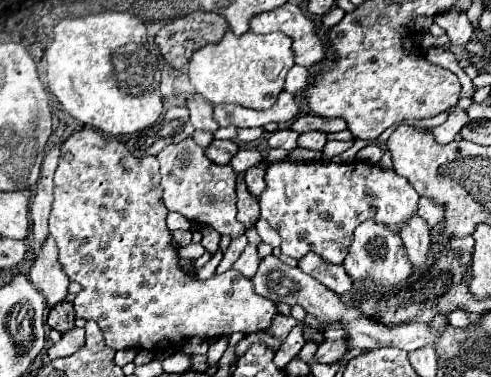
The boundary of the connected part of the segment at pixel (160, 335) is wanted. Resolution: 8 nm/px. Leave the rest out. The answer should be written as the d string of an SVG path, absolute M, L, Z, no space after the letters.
M91 128L79 130L73 136L69 136L65 140L65 144L61 146L61 158L59 158L59 166L55 172L55 200L53 200L53 210L49 216L49 232L57 242L59 248L59 262L65 270L65 274L79 282L83 286L83 290L77 294L73 306L75 306L75 316L77 318L85 318L85 320L95 320L99 324L99 328L103 330L105 336L105 344L113 350L125 350L125 348L139 348L139 350L151 350L151 352L161 352L161 350L169 350L169 348L177 348L183 342L199 336L199 338L221 338L221 336L229 336L233 332L243 332L243 334L251 334L251 332L261 332L261 330L269 330L273 324L273 318L277 316L277 304L271 302L269 298L263 298L255 292L253 282L249 278L245 278L243 274L239 274L237 270L227 270L225 274L215 274L209 280L195 280L191 274L183 272L179 268L179 256L177 250L171 244L171 232L165 226L165 204L161 198L161 184L159 184L159 162L155 156L145 156L145 158L135 158L127 146L123 142L119 142L117 138L109 138L107 134L95 132Z

